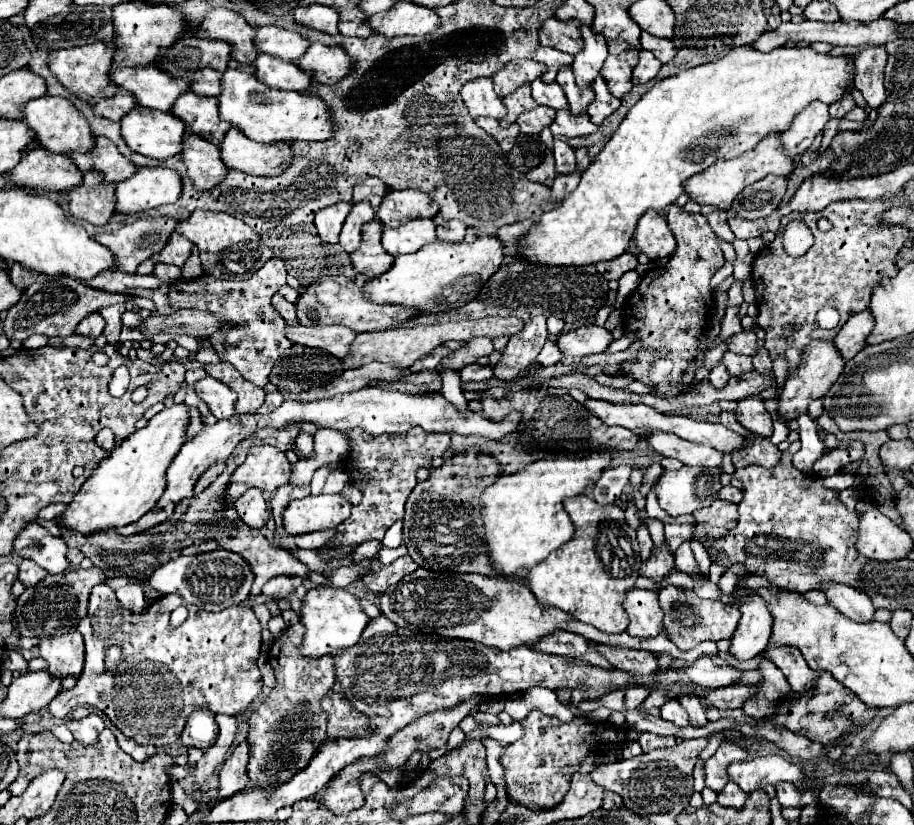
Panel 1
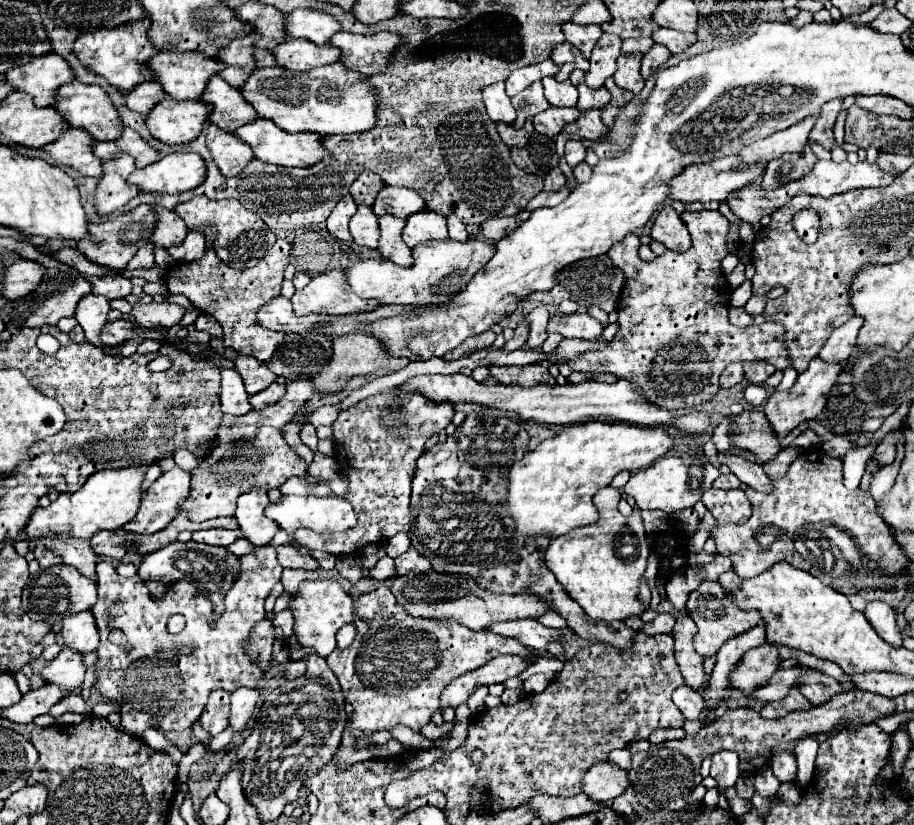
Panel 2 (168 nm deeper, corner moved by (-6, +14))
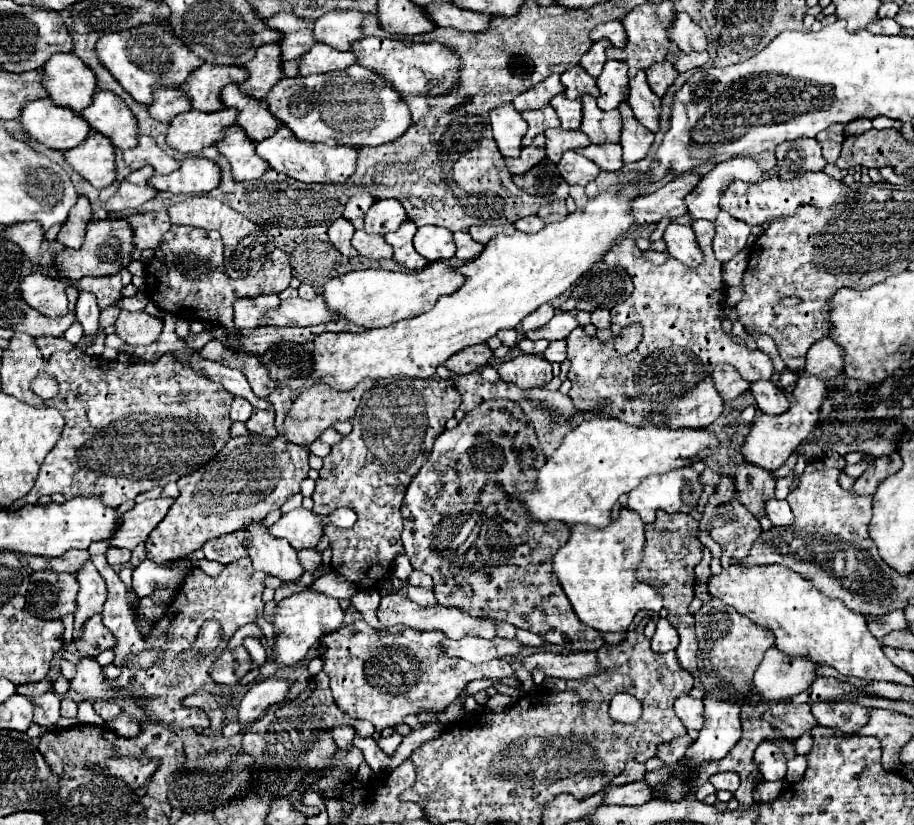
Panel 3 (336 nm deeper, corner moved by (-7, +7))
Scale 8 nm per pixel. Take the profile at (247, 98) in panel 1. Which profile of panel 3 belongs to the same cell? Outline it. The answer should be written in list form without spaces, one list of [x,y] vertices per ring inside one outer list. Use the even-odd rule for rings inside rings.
[[[352,65],[334,73],[326,75],[310,75],[310,77],[282,77],[268,97],[264,99],[268,105],[268,111],[280,119],[282,125],[286,125],[298,139],[304,141],[318,141],[318,143],[328,143],[328,145],[350,145],[350,147],[360,147],[360,145],[382,145],[388,143],[396,137],[400,137],[408,125],[410,125],[410,111],[402,97],[390,89],[390,83],[372,73],[370,69],[362,65]]]

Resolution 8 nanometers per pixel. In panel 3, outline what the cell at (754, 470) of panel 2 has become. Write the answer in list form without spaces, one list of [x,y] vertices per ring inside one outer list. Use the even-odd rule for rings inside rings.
[[[770,497],[764,503],[764,509],[766,509],[766,515],[770,517],[772,525],[790,525],[794,521],[794,515],[792,515],[788,501],[780,501],[776,497]]]

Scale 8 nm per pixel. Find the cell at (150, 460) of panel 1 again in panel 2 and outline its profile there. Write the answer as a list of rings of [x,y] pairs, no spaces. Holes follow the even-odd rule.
[[[129,466],[129,468],[121,468],[121,470],[105,470],[105,472],[97,472],[93,474],[85,486],[81,490],[77,490],[75,494],[59,494],[59,498],[55,502],[51,502],[47,508],[35,508],[27,526],[25,526],[25,534],[31,540],[37,538],[81,538],[81,540],[91,540],[91,536],[99,530],[117,530],[123,524],[127,524],[129,520],[133,520],[133,516],[139,510],[139,502],[143,492],[139,490],[143,478],[145,478],[147,468],[141,466]]]

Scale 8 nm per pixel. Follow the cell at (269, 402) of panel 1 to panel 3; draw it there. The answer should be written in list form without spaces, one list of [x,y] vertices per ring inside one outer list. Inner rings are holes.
[[[268,405],[268,409],[254,409],[252,417],[246,421],[246,427],[252,433],[260,433],[266,437],[276,437],[276,427],[274,427],[274,407]]]

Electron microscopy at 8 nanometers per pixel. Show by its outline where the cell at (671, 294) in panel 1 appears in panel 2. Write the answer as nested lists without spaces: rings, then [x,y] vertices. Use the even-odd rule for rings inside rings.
[[[713,210],[683,212],[681,218],[689,226],[689,234],[693,240],[693,246],[687,252],[665,252],[651,262],[643,262],[638,255],[640,240],[635,234],[627,234],[607,252],[607,256],[615,260],[615,264],[627,278],[617,304],[619,332],[611,342],[607,342],[603,350],[591,350],[573,358],[565,358],[573,372],[581,372],[593,378],[599,374],[613,374],[619,380],[631,382],[633,388],[641,392],[647,402],[665,410],[693,408],[713,400],[719,392],[719,376],[731,362],[769,362],[777,370],[791,368],[791,356],[785,346],[785,328],[781,324],[765,322],[761,326],[737,328],[731,326],[727,320],[731,286],[721,270],[721,260],[727,256],[725,240],[729,220],[721,212]]]

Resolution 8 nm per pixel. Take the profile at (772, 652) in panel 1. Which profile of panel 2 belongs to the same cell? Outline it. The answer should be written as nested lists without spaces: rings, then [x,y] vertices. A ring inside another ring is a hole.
[[[809,670],[803,678],[807,678],[807,682],[803,686],[799,686],[799,690],[813,706],[819,706],[819,704],[831,700],[835,694],[845,692],[845,688],[835,678],[823,674],[819,670]]]

